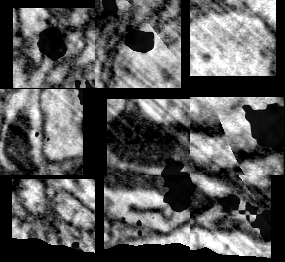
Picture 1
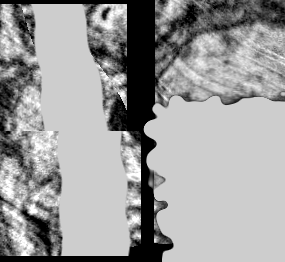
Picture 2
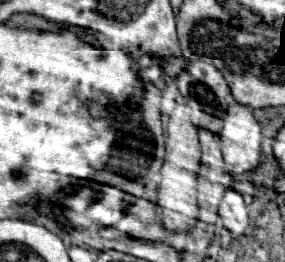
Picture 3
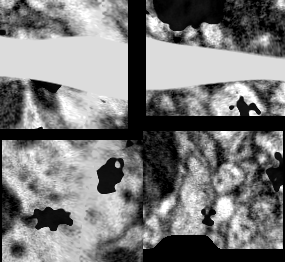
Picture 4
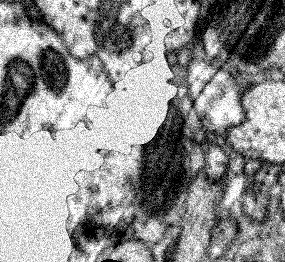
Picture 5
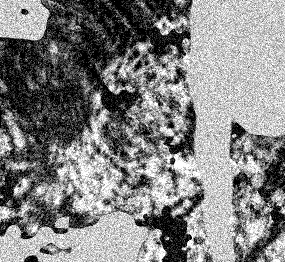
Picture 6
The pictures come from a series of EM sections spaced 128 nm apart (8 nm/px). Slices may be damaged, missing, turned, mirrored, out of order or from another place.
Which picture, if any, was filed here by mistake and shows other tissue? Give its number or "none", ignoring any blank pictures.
6

